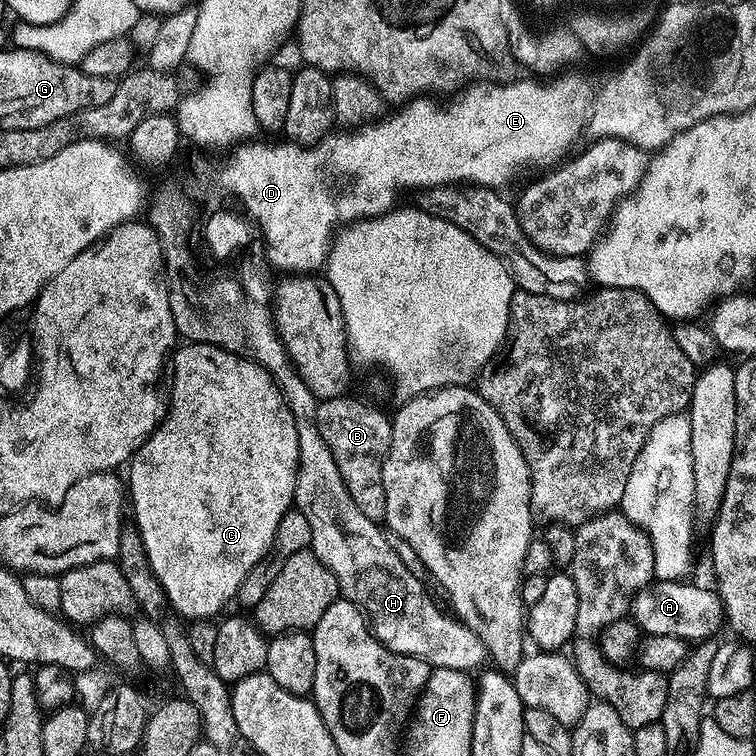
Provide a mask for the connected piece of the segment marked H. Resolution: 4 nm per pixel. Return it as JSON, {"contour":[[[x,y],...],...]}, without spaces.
{"contour":[[[272,348],[272,356],[268,356],[268,364],[280,372],[280,380],[288,384],[288,395],[292,396],[292,404],[288,407],[292,413],[293,422],[300,420],[300,429],[297,430],[298,454],[300,455],[300,466],[296,470],[296,498],[294,501],[295,511],[306,514],[306,522],[310,522],[310,534],[312,543],[310,551],[319,558],[334,574],[334,578],[340,587],[340,596],[349,600],[355,608],[364,613],[364,619],[367,620],[369,628],[372,629],[372,635],[389,648],[391,652],[401,652],[404,656],[418,656],[421,660],[428,661],[432,668],[453,668],[459,672],[468,672],[472,668],[479,669],[480,663],[485,663],[486,653],[484,644],[460,620],[451,615],[443,616],[438,609],[432,605],[430,597],[424,593],[423,584],[414,576],[410,569],[404,565],[404,560],[387,544],[380,540],[375,544],[368,536],[363,536],[360,532],[347,532],[340,525],[340,516],[336,513],[336,507],[339,506],[339,496],[345,495],[344,485],[340,483],[338,466],[330,454],[326,442],[322,442],[322,434],[318,434],[316,425],[316,405],[318,403],[312,391],[304,385],[302,378],[296,380],[298,373],[292,376],[294,372],[288,372],[284,364],[276,364],[276,348]]]}

